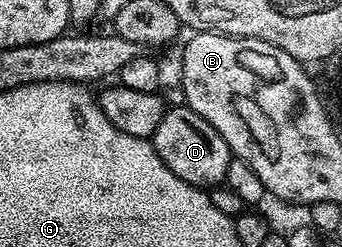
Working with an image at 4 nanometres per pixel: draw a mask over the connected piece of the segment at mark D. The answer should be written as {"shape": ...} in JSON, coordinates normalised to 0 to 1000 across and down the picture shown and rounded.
{"shape":[[[500,429],[456,506],[456,538],[444,551],[444,575],[468,652],[515,700],[538,733],[550,733],[567,757],[611,765],[629,749],[646,745],[667,700],[667,668],[678,640],[678,615],[670,587],[585,474],[585,457],[564,449],[550,429]]]}

